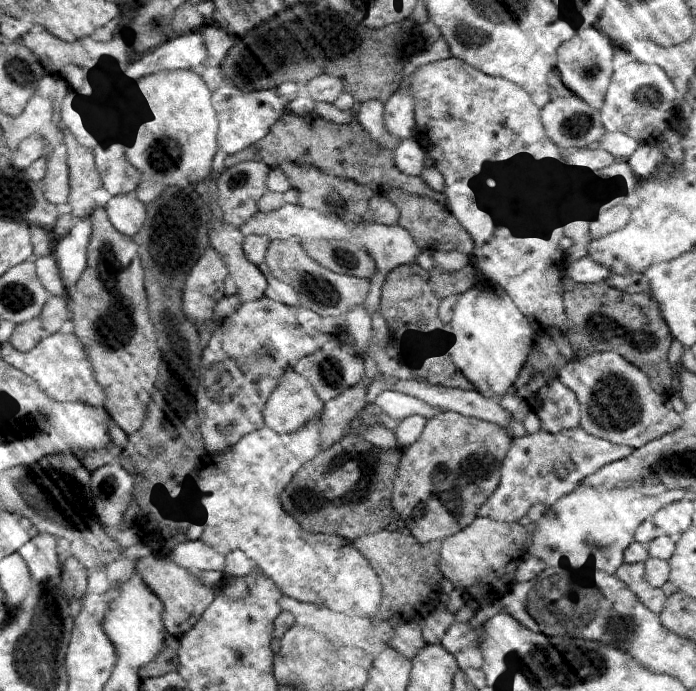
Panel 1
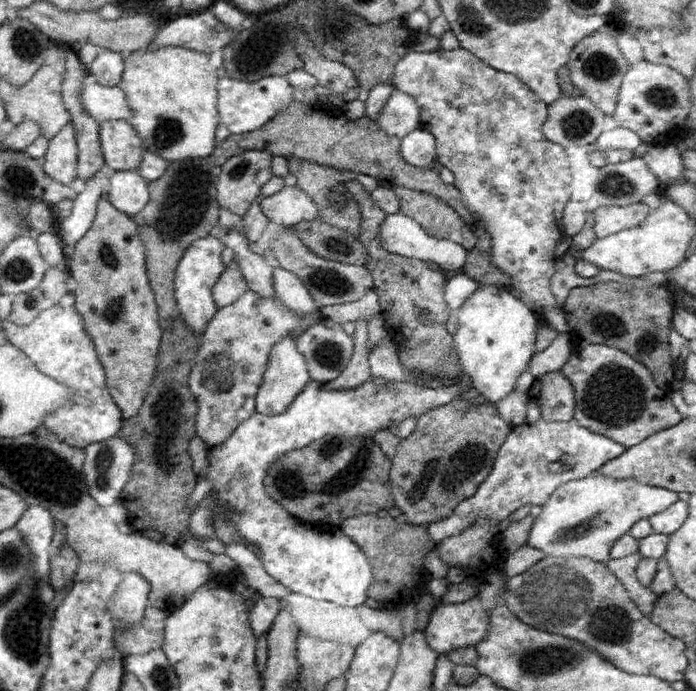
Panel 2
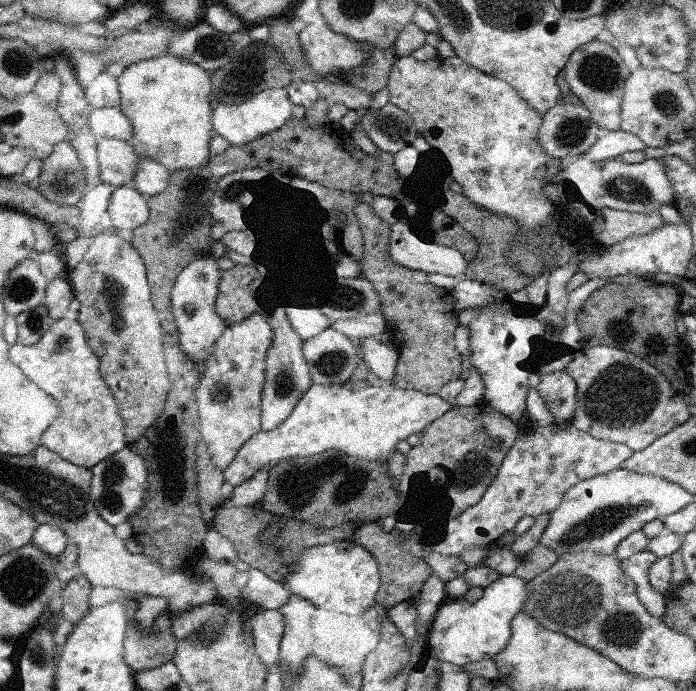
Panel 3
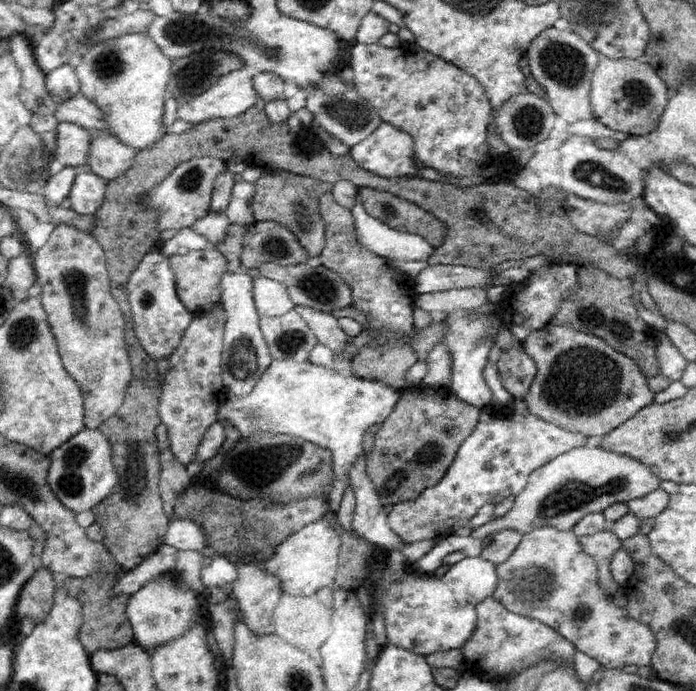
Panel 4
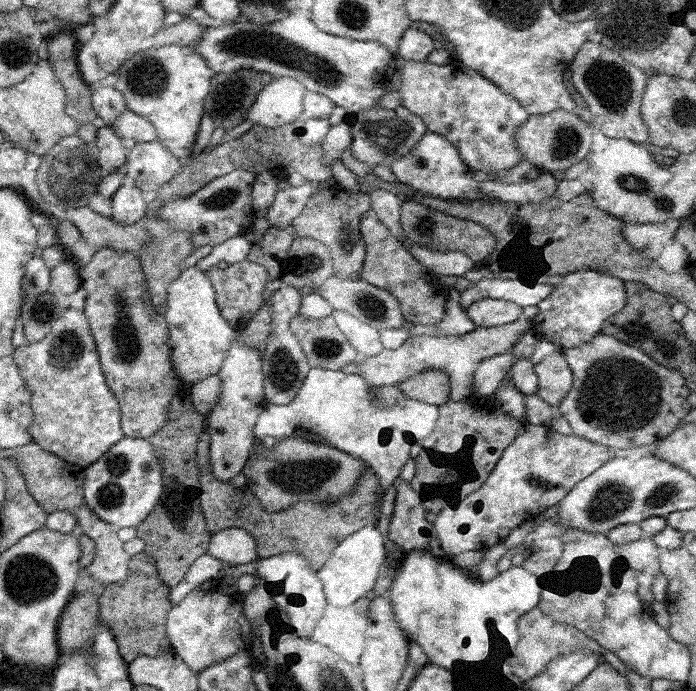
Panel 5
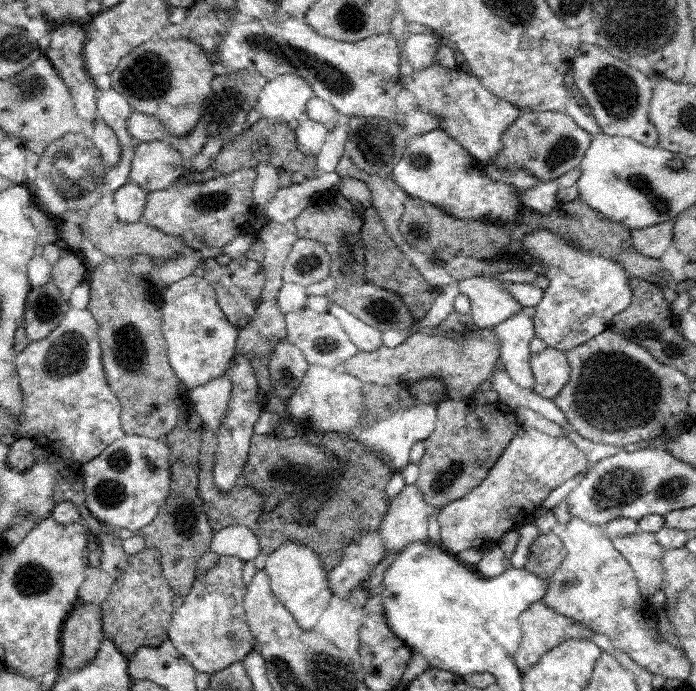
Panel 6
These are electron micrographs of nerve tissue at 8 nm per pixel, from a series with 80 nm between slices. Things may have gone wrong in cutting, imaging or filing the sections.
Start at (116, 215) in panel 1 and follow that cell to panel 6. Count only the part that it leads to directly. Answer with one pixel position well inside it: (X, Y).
(131, 200)

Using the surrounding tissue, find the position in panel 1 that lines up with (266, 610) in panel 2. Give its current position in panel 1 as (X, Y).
(278, 624)

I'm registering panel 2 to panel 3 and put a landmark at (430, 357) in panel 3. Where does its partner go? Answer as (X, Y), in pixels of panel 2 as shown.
(427, 348)

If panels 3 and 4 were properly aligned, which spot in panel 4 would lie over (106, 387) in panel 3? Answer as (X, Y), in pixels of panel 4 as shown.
(66, 374)

